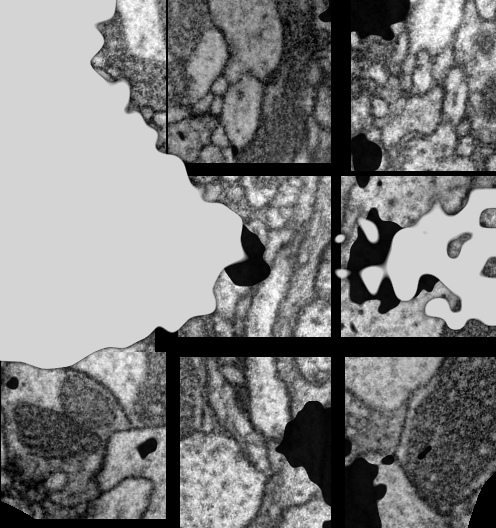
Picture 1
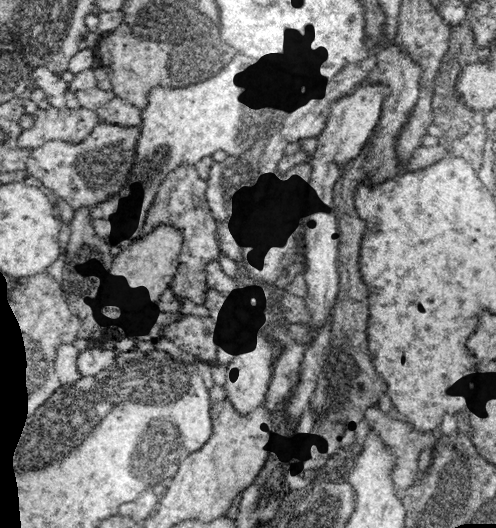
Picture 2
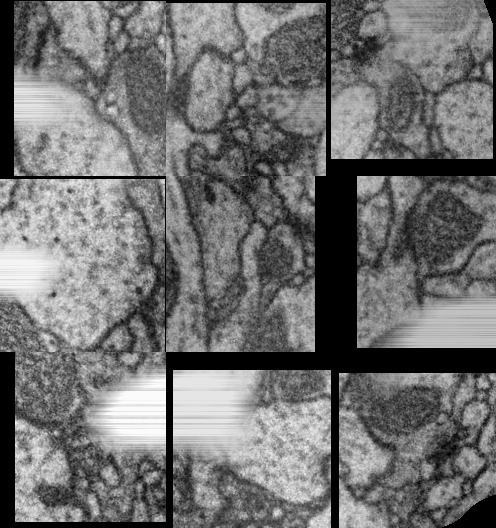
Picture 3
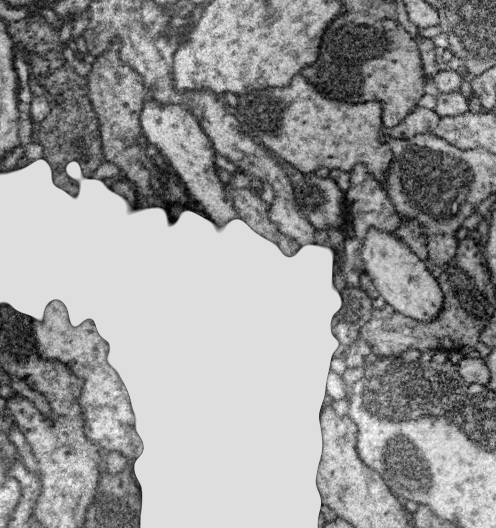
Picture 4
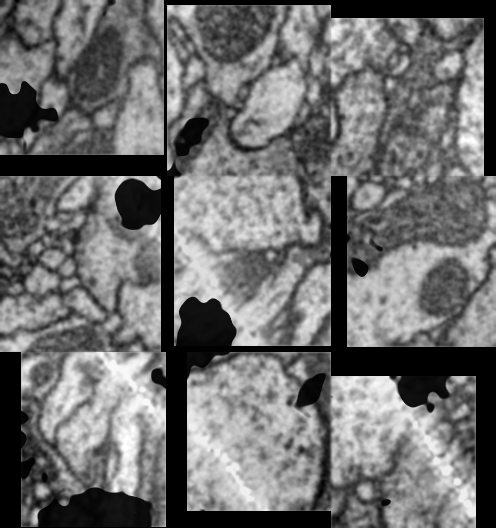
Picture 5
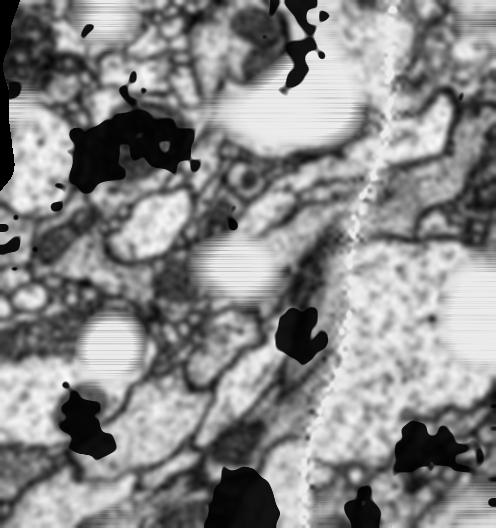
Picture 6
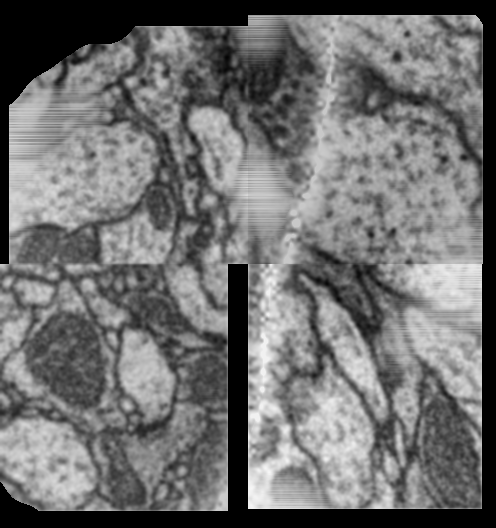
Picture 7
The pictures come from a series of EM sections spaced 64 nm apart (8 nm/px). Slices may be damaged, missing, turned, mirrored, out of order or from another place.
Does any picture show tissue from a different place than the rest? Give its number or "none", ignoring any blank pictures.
none

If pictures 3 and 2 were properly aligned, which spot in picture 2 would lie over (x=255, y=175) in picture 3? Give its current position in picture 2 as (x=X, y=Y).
(x=238, y=271)

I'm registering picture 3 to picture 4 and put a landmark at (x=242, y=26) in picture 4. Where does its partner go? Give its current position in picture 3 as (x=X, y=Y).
(x=304, y=466)

